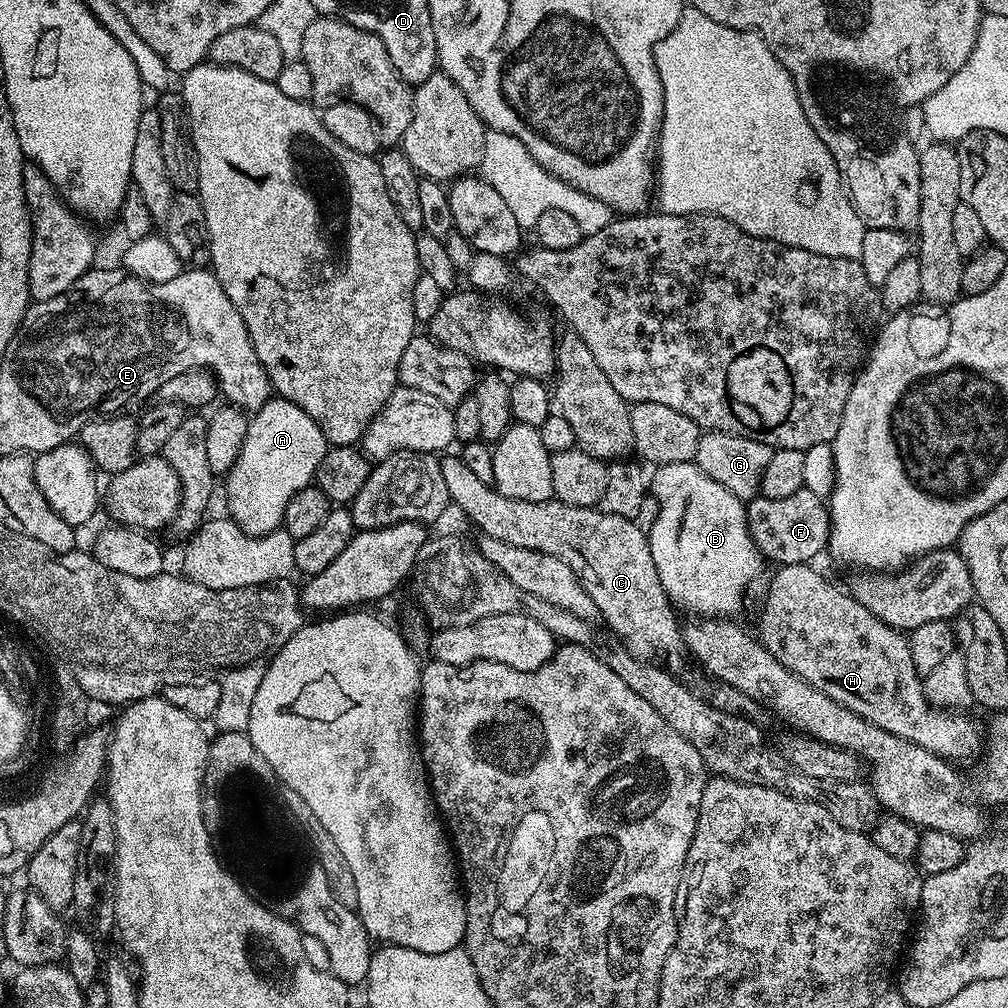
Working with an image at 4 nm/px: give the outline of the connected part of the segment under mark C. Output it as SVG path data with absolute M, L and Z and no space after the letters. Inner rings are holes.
M459 455L447 456L440 460L440 465L449 501L455 507L457 504L483 535L562 558L574 570L586 594L594 598L603 623L608 623L607 627L639 660L652 662L660 658L656 656L668 656L682 648L681 621L676 621L676 610L658 578L648 533L639 528L636 520L606 514L599 507L570 506L555 498L548 502L506 498L495 486L483 484Z

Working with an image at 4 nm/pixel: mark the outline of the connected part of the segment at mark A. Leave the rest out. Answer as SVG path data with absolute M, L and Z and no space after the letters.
M268 399L251 413L242 454L227 474L227 515L252 536L264 536L281 527L290 498L315 481L318 462L329 447L328 439L306 410L289 400Z

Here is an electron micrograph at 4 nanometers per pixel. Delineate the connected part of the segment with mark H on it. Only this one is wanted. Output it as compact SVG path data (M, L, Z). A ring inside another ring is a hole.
M811 563L785 564L777 567L776 573L769 578L764 605L760 608L760 621L755 628L760 645L799 680L814 686L814 690L826 694L826 698L834 698L838 706L846 706L846 710L898 738L922 746L949 762L972 760L979 752L981 755L981 725L979 728L963 711L929 705L922 675L911 657L909 637L874 618L874 614L870 614L870 610L866 610L851 591L835 588L818 569L812 567L816 566Z

